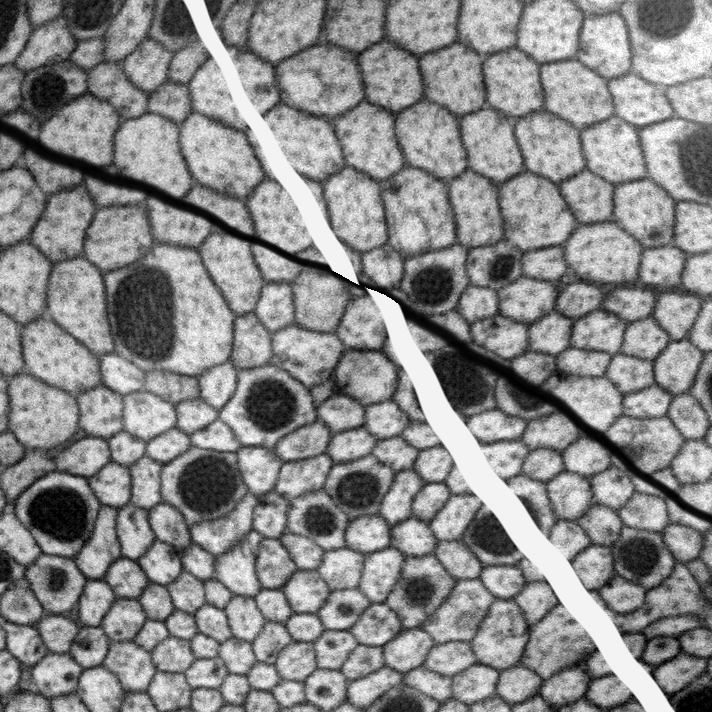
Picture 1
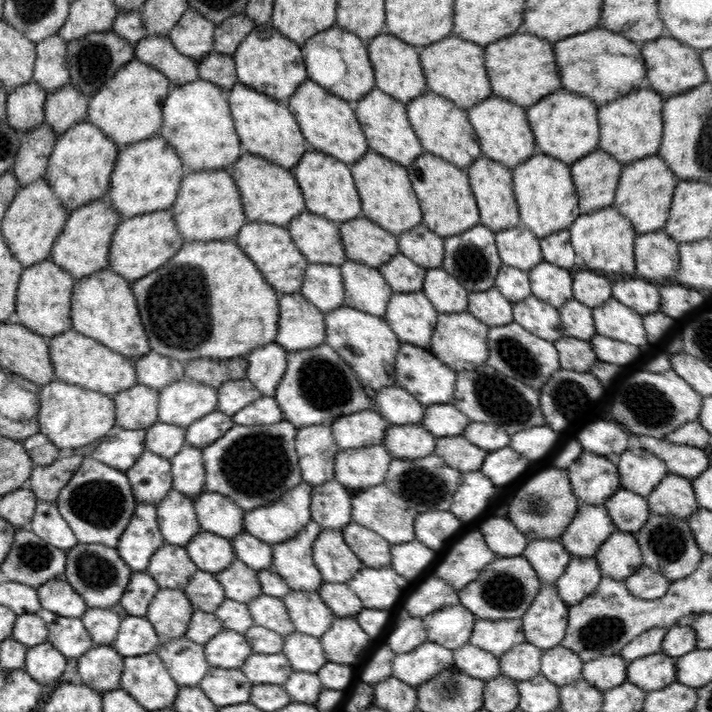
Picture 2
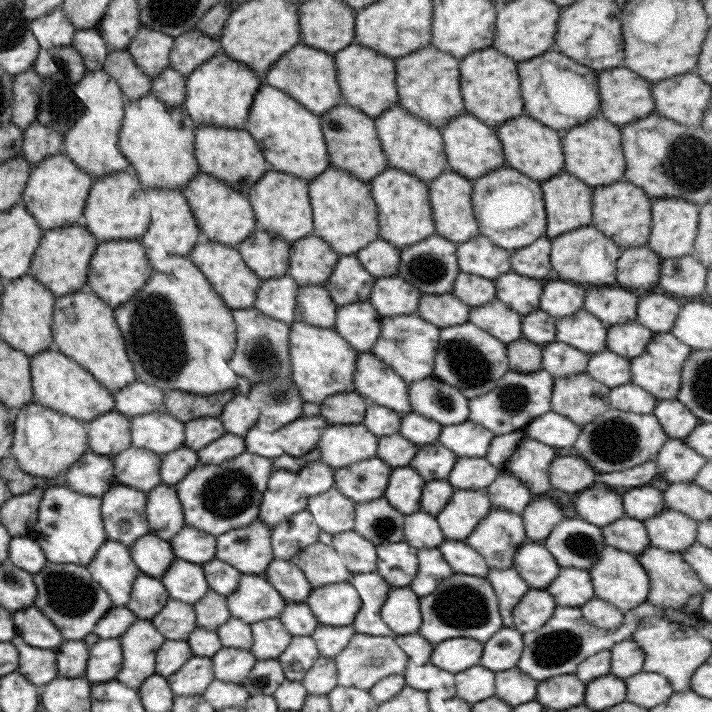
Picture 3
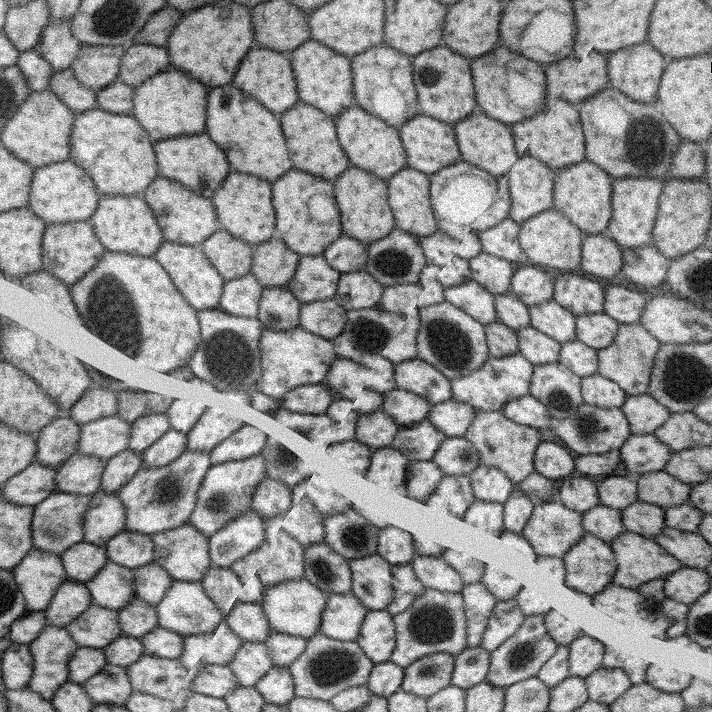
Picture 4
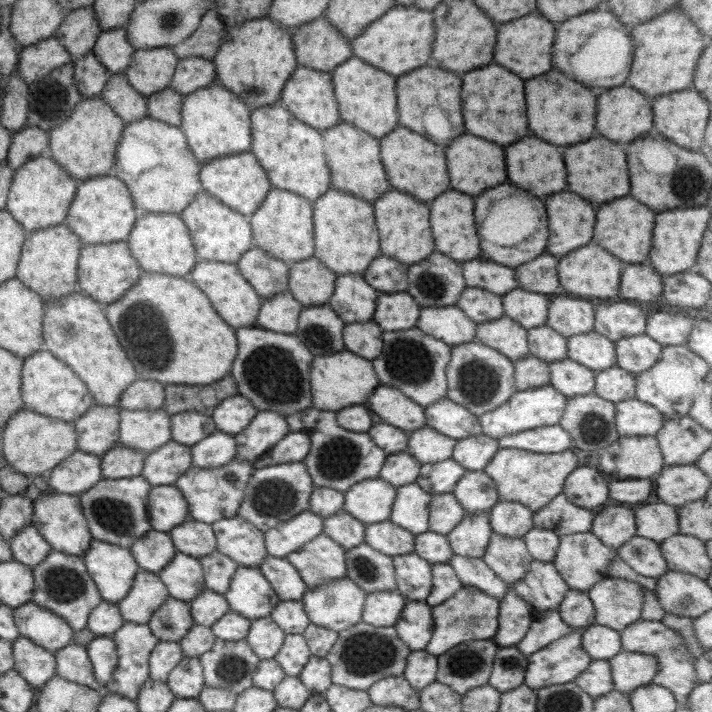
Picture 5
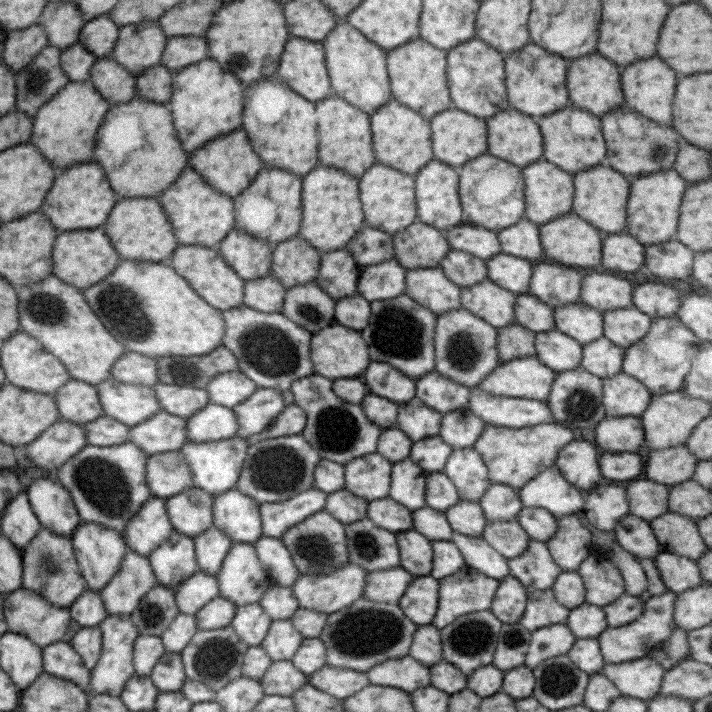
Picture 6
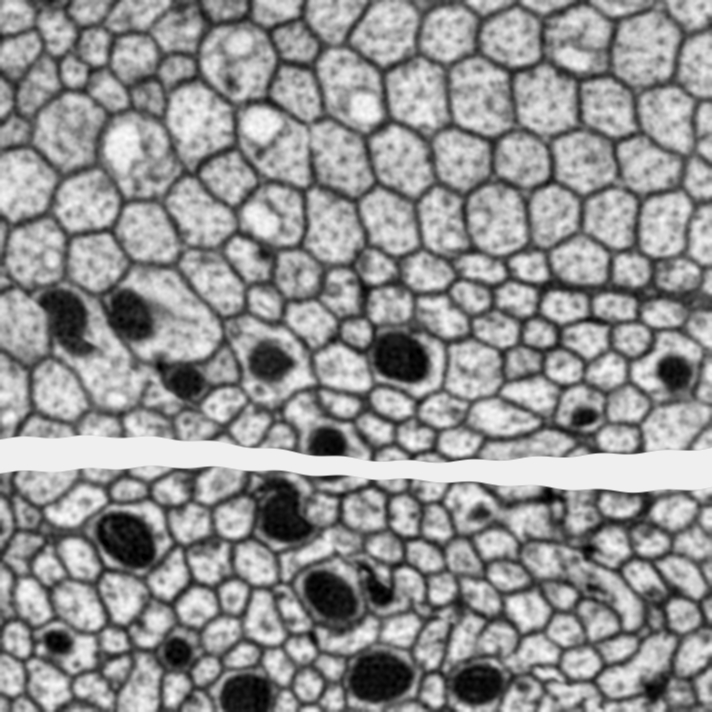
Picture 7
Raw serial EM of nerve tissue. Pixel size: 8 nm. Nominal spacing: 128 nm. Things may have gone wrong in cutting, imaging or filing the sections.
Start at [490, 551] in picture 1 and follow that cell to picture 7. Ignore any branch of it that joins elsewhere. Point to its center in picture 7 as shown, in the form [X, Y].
[506, 576]

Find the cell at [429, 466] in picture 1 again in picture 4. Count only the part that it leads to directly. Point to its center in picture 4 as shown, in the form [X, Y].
[415, 443]

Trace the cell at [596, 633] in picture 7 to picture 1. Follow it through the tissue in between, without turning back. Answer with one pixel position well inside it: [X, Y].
[639, 556]

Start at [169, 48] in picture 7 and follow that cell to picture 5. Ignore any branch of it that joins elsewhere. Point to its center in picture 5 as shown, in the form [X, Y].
[203, 43]

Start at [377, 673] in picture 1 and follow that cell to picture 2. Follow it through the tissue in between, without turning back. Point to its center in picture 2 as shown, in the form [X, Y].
[413, 669]

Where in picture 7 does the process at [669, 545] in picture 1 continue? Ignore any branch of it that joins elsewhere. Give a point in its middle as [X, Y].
[683, 617]

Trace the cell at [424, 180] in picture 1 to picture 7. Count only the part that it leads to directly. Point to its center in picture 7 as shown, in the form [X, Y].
[390, 223]

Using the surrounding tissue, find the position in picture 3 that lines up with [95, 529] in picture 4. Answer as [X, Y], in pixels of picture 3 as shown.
[161, 527]

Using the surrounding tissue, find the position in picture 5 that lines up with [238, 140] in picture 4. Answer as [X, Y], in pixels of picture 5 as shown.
[282, 153]

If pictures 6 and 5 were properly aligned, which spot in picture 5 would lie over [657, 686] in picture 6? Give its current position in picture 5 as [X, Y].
[670, 711]

